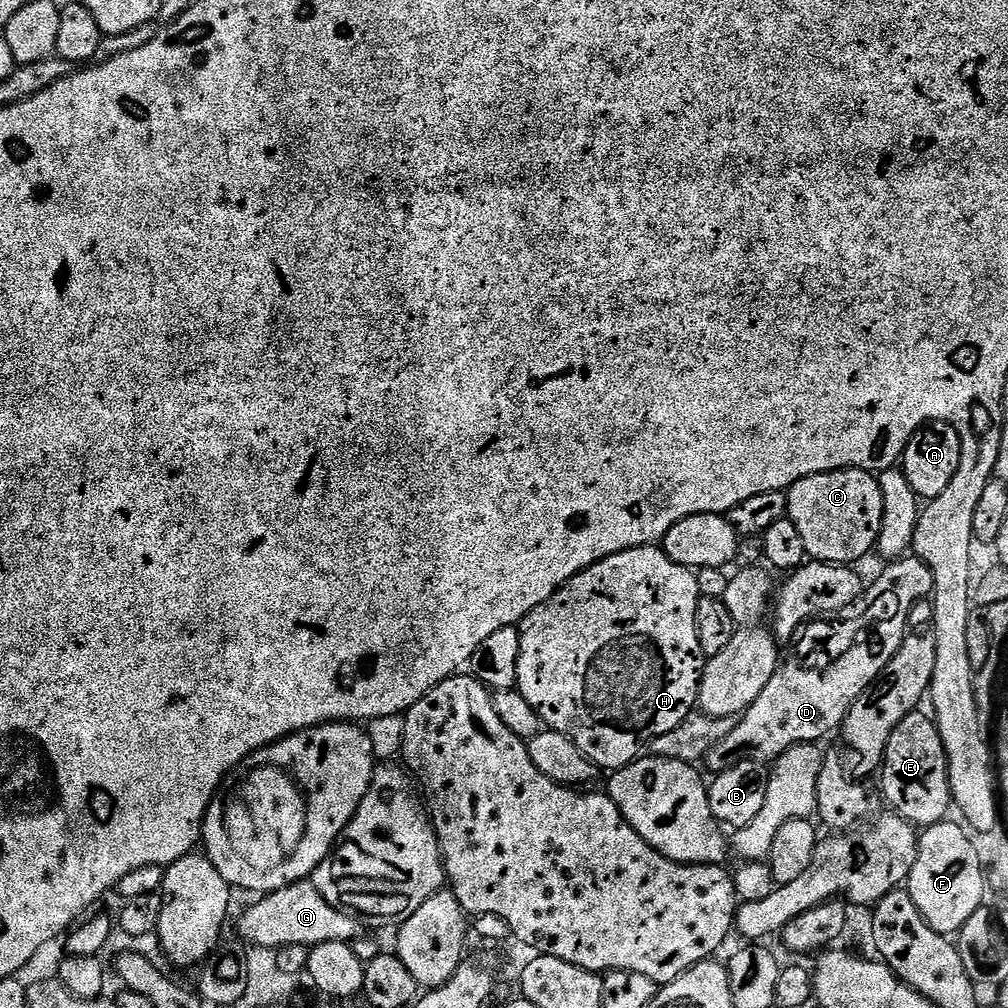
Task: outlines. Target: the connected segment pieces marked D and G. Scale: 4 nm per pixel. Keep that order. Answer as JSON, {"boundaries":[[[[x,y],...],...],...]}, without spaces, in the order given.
{"boundaries":[[[[915,554],[897,558],[887,565],[888,569],[877,578],[873,584],[867,585],[866,591],[859,600],[855,600],[850,608],[843,608],[835,617],[836,624],[828,618],[807,625],[806,633],[812,639],[812,644],[820,648],[824,640],[829,640],[836,648],[841,648],[844,653],[836,660],[833,668],[819,672],[816,668],[807,668],[804,664],[784,664],[777,667],[776,672],[768,680],[767,686],[758,694],[758,698],[744,712],[742,719],[736,723],[734,730],[713,746],[706,757],[709,773],[715,774],[730,770],[730,766],[738,766],[744,760],[753,760],[759,764],[767,765],[775,762],[783,752],[799,744],[810,744],[823,741],[823,736],[828,736],[832,731],[839,729],[848,717],[849,710],[862,693],[872,687],[874,681],[886,670],[890,658],[898,654],[904,637],[909,635],[908,619],[911,610],[920,600],[927,600],[935,590],[934,574],[930,566]]],[[[311,879],[299,880],[277,892],[261,895],[253,908],[248,908],[240,916],[240,936],[245,945],[268,948],[281,948],[295,944],[315,946],[322,942],[351,942],[365,935],[366,928],[357,917],[339,912],[311,882]]]]}

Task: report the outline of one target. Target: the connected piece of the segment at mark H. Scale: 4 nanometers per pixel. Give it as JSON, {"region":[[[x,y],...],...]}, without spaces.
{"region":[[[649,546],[647,548],[631,548],[630,550],[622,550],[610,558],[602,558],[602,562],[594,562],[586,570],[582,570],[574,578],[570,578],[570,582],[566,582],[549,600],[542,602],[542,606],[538,606],[529,616],[524,617],[524,619],[520,621],[518,625],[520,629],[520,653],[518,654],[518,678],[516,679],[516,688],[522,694],[522,698],[526,698],[526,702],[530,702],[530,706],[534,706],[534,710],[538,710],[538,714],[543,718],[545,725],[547,725],[551,731],[561,732],[563,736],[570,738],[574,742],[574,746],[578,746],[578,750],[582,750],[582,754],[586,758],[590,758],[597,769],[604,770],[604,768],[608,768],[607,770],[615,770],[624,768],[627,764],[635,762],[641,753],[651,745],[654,738],[658,738],[662,734],[670,734],[670,730],[677,728],[697,707],[700,699],[700,679],[704,676],[704,665],[706,663],[706,657],[702,650],[702,646],[698,646],[698,630],[696,629],[696,611],[698,610],[700,597],[701,594],[698,590],[696,572],[691,568],[683,568],[678,562],[671,560],[671,558],[664,553],[663,547]]]}

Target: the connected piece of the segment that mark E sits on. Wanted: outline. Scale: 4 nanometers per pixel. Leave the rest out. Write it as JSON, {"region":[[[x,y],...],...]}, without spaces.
{"region":[[[927,711],[912,712],[890,734],[882,767],[879,769],[880,788],[888,799],[893,813],[909,820],[914,826],[942,824],[949,819],[948,811],[953,811],[954,801],[948,781],[948,755],[940,737],[935,719]]]}

